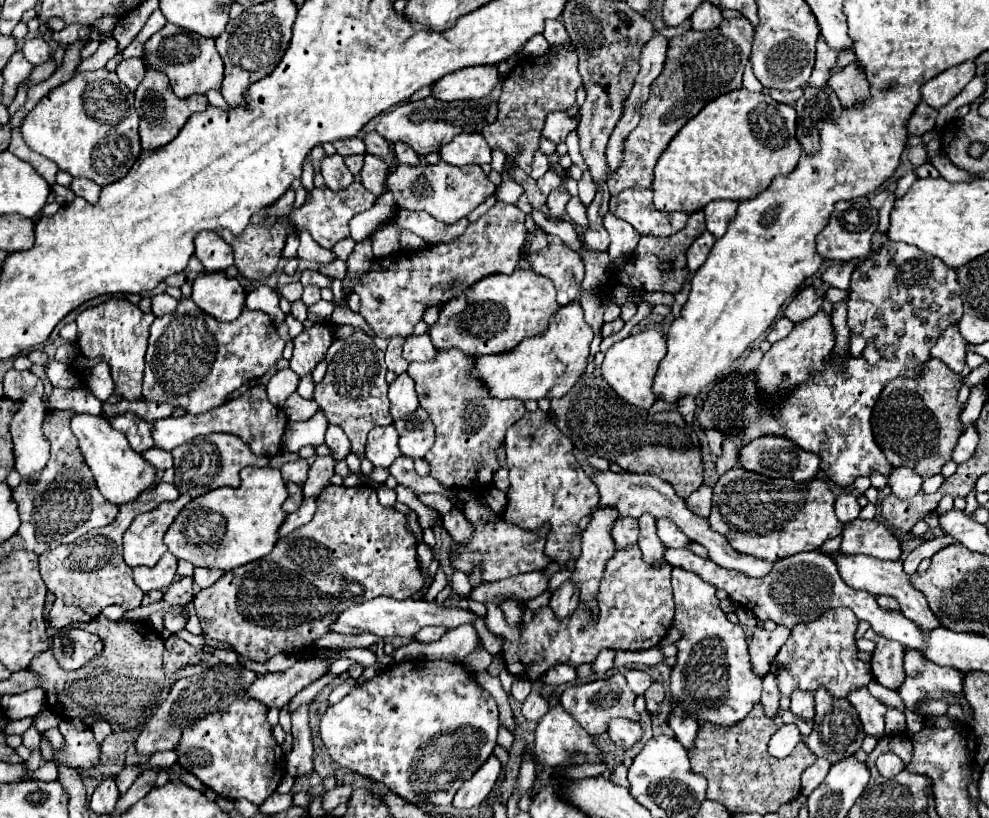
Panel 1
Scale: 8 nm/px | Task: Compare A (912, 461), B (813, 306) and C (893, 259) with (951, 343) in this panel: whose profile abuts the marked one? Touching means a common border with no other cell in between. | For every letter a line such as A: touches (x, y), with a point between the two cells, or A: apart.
A: touches (945, 364)
B: apart
C: touches (939, 336)

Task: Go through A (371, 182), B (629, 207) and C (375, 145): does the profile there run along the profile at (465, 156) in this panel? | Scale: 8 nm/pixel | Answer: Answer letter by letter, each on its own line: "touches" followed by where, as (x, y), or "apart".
A: apart
B: apart
C: apart

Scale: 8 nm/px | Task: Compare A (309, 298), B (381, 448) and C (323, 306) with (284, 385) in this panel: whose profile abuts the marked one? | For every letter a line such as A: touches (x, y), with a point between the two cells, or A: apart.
A: apart
B: apart
C: apart

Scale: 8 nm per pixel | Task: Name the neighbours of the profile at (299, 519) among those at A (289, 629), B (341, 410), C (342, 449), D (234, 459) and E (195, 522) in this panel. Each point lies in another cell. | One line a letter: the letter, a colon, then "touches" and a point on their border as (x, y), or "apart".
A: touches (305, 524)
B: apart
C: apart
D: apart
E: touches (281, 525)

